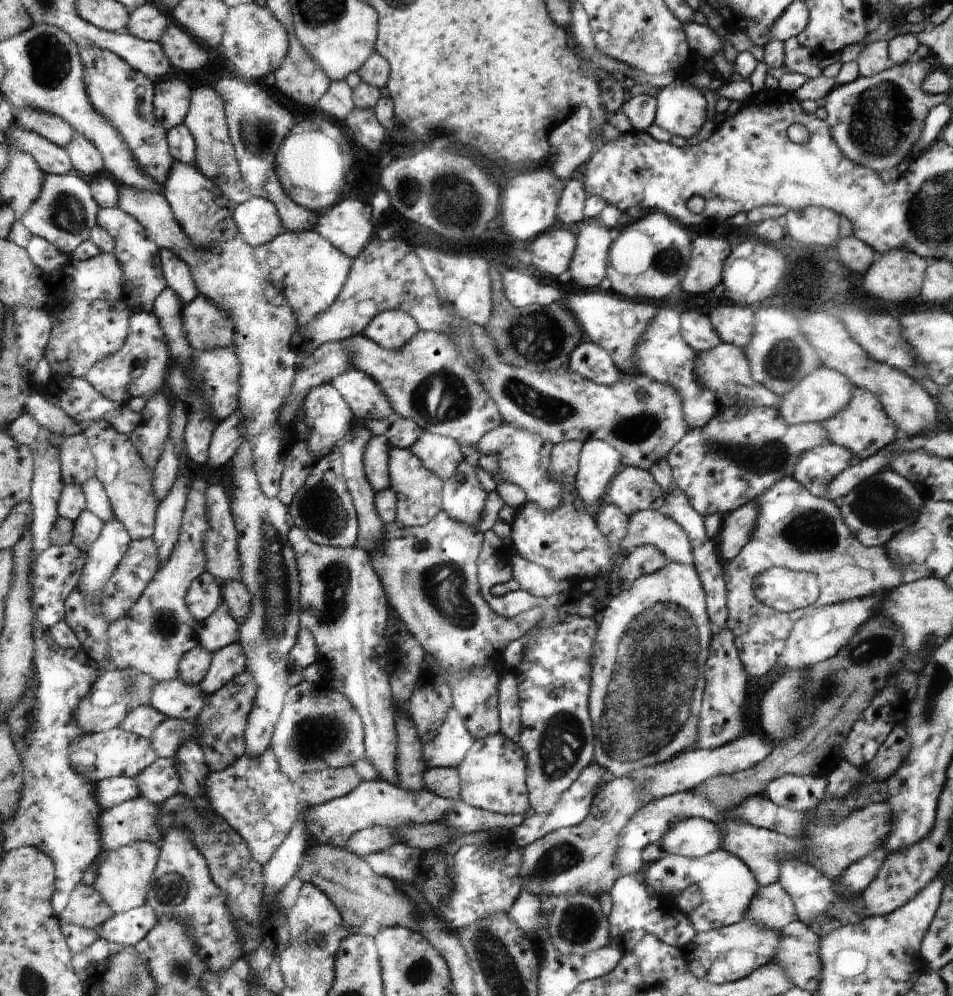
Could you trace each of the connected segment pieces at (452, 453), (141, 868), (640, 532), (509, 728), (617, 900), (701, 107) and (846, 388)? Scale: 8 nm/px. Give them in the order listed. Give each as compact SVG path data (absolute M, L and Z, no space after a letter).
M428 431L422 432L410 450L421 459L426 470L446 479L456 473L457 466L465 460L462 446L456 439Z
M144 841L136 842L136 844L131 844L130 846L126 845L125 847L122 847L120 849L106 851L106 856L102 858L102 862L104 862L104 858L106 858L106 862L104 864L100 864L102 868L100 868L100 876L98 876L98 882L96 882L96 888L100 890L100 894L104 896L104 900L106 900L106 904L112 908L112 912L126 912L126 910L132 910L132 908L138 908L138 906L142 906L142 904L146 904L146 892L150 890L150 884L154 882L154 876L152 876L152 872L154 872L154 868L156 868L156 862L158 862L158 854L160 854L160 848L156 848L154 844L146 844Z
M638 511L631 515L628 536L618 545L619 554L626 546L654 545L670 562L679 562L695 570L697 560L689 535L675 520L662 516L662 511Z
M512 671L500 680L500 732L515 743L520 737L520 708L520 687Z
M634 875L620 876L609 892L614 896L614 910L608 916L612 946L616 946L622 952L632 950L648 933L658 936L666 944L678 944L678 946L686 946L697 933L688 916L680 912L675 901L658 896L646 882L638 880Z
M686 79L659 89L655 123L672 136L697 136L706 122L706 98Z
M822 366L813 370L804 381L800 381L790 393L781 395L781 405L778 410L786 422L821 423L840 413L849 406L855 390L853 382L841 372Z

